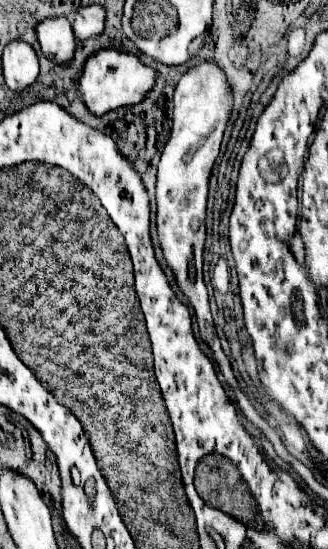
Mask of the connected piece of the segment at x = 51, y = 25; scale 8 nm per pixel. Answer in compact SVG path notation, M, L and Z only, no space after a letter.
M50 18L36 26L36 36L48 60L64 66L72 64L76 52L76 36L70 18Z

